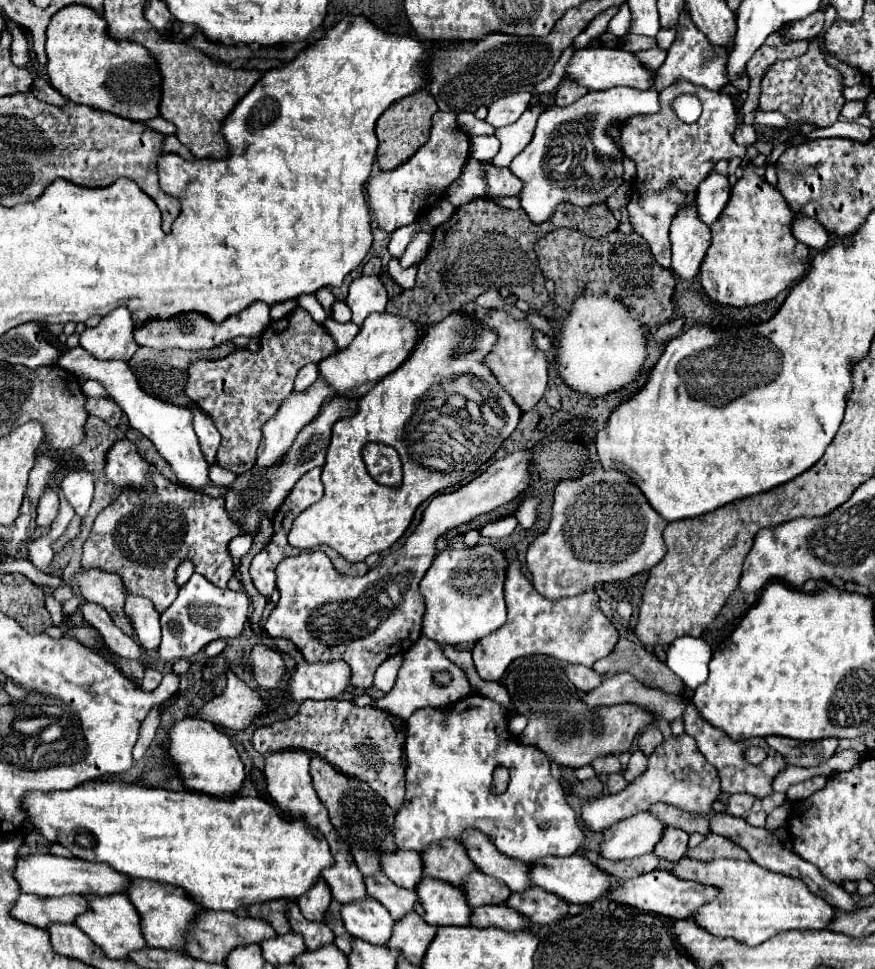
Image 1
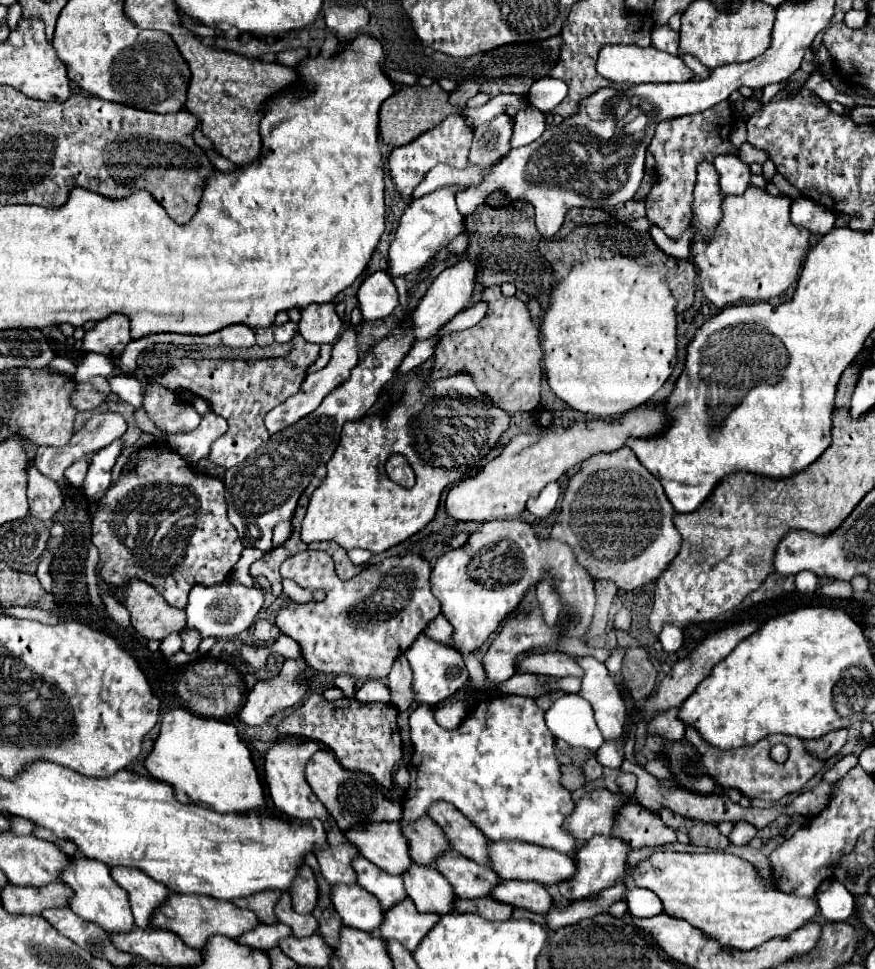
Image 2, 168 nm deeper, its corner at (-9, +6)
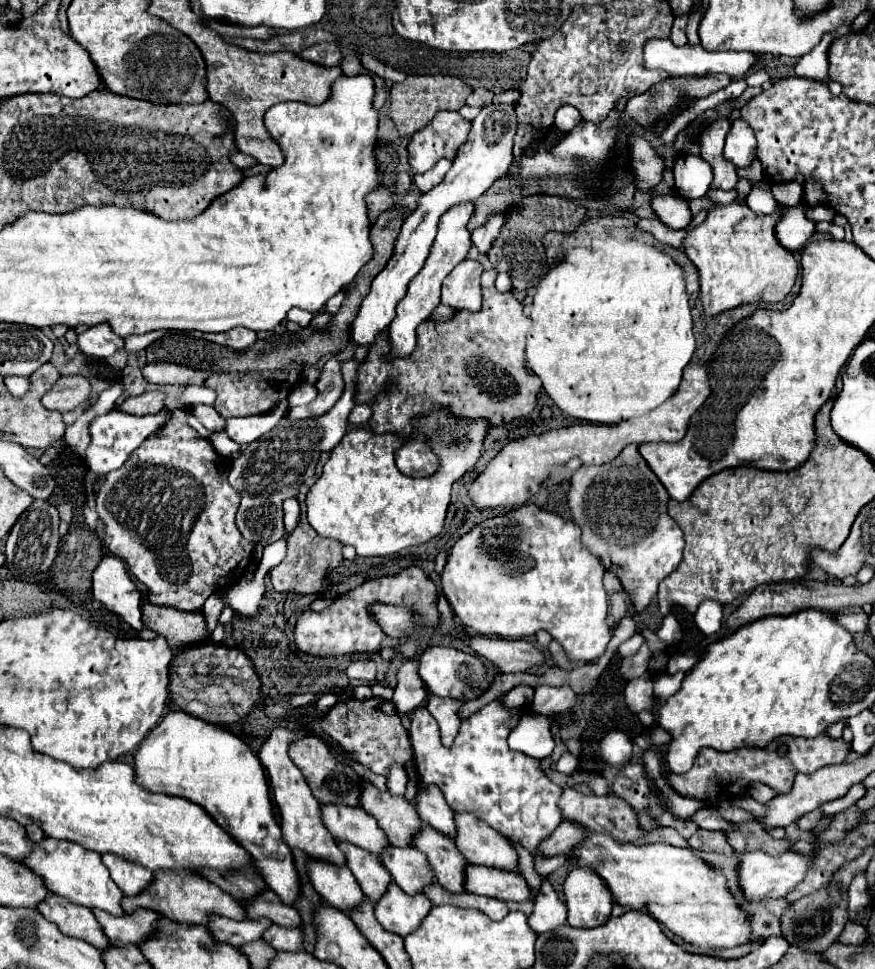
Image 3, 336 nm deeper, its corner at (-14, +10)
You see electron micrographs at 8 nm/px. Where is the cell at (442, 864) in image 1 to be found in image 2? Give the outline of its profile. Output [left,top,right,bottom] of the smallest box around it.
[401,815,451,865]

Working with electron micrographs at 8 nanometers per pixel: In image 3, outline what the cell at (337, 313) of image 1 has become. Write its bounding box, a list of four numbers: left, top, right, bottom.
[310,105,518,415]

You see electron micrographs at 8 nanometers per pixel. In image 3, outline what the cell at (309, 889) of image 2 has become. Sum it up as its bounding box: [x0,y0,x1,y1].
[134,711,300,905]

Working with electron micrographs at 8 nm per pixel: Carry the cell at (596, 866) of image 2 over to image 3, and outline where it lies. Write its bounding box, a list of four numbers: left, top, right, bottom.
[564,867,612,927]

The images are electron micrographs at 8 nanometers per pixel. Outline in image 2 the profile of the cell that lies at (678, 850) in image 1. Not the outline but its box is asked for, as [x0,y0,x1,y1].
[611,803,677,847]

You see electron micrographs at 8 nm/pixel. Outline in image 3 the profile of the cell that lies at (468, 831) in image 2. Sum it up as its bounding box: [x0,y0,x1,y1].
[414,785,456,839]

